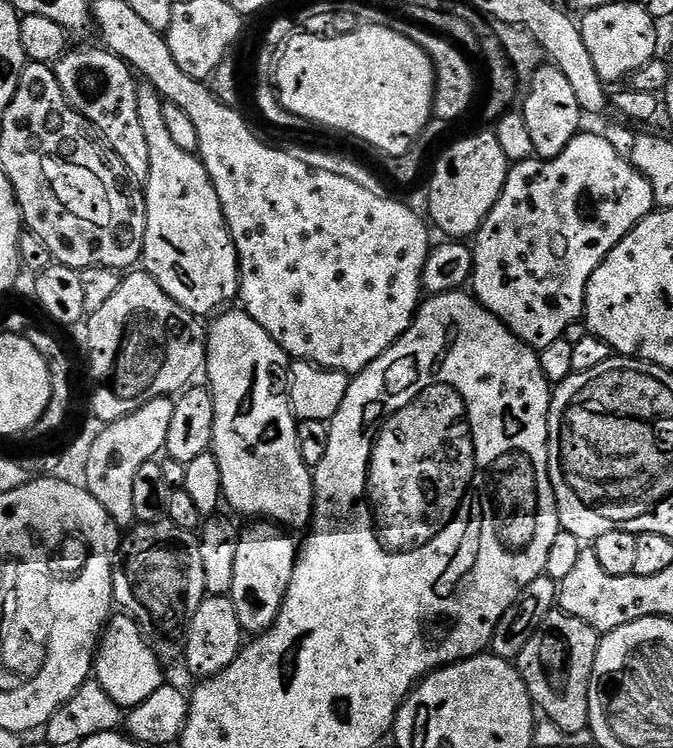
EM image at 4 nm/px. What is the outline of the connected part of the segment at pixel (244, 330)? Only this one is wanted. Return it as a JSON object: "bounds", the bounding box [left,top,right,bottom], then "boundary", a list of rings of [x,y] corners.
{"bounds":[206,310,316,526],"boundary":[[[232,310],[221,311],[206,328],[206,384],[214,402],[214,438],[210,451],[218,462],[218,474],[222,474],[223,503],[244,516],[256,516],[252,518],[277,526],[307,525],[312,518],[312,502],[316,499],[312,485],[314,472],[302,462],[302,452],[298,450],[298,421],[285,395],[282,374],[287,373],[290,358],[247,312],[228,311]]]}

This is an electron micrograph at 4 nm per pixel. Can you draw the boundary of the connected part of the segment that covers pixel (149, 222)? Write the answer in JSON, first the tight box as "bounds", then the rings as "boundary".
{"bounds":[136,82,240,318],"boundary":[[[144,82],[136,89],[138,119],[146,134],[146,146],[150,149],[150,174],[143,181],[142,191],[146,202],[146,238],[142,257],[143,271],[149,272],[178,306],[182,306],[197,318],[211,317],[219,313],[240,294],[240,259],[232,241],[226,218],[222,214],[222,202],[218,202],[218,190],[210,182],[210,174],[199,155],[179,149],[166,130],[166,118],[162,118],[165,101],[151,84]]]}

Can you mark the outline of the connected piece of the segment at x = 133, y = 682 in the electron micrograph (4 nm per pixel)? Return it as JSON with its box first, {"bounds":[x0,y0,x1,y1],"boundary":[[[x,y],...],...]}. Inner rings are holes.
{"bounds":[94,614,166,710],"boundary":[[[116,614],[109,619],[96,649],[96,658],[94,661],[94,679],[114,698],[114,702],[122,710],[131,710],[146,702],[156,690],[166,684],[162,661],[152,652],[152,645],[146,639],[141,627],[127,614]]]}

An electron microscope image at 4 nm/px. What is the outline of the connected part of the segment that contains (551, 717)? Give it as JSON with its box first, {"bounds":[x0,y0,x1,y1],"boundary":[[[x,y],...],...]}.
{"bounds":[518,610,601,732],"boundary":[[[554,610],[545,618],[538,631],[532,635],[530,642],[526,642],[520,655],[518,671],[532,696],[533,705],[542,713],[543,719],[554,722],[554,726],[567,732],[577,732],[588,728],[588,687],[594,670],[594,658],[598,654],[601,639],[601,633],[586,626],[586,622]]]}

